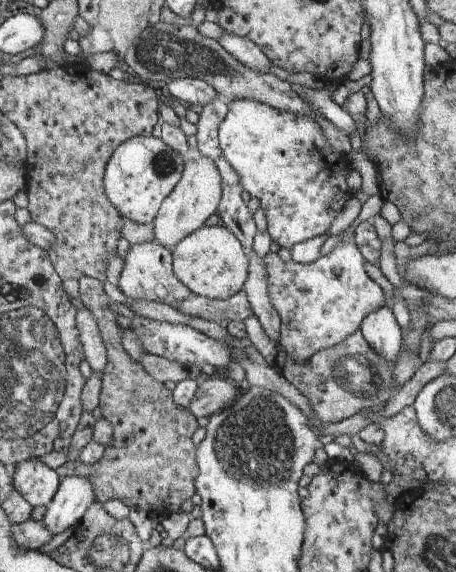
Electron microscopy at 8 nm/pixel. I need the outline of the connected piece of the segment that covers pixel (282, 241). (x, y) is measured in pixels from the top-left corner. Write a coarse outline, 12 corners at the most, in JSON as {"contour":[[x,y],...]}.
{"contour":[[253,98],[224,156],[290,249],[328,232],[352,168],[315,118]]}

